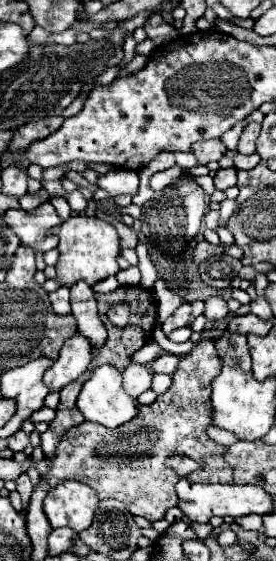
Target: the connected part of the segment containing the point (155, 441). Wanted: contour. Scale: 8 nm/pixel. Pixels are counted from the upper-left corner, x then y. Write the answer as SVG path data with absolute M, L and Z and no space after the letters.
M200 341L188 355L180 359L172 385L166 393L158 395L152 405L140 405L140 413L126 425L108 429L104 425L88 423L70 429L66 439L56 447L56 459L52 467L44 461L38 463L40 475L48 477L54 487L62 481L80 481L90 485L100 499L122 501L132 515L140 515L148 521L164 519L170 507L178 507L176 483L178 473L166 465L166 459L180 453L202 465L200 471L190 473L190 483L234 483L232 467L224 461L224 445L218 445L206 435L206 427L212 425L210 383L220 373L220 357L214 341Z

